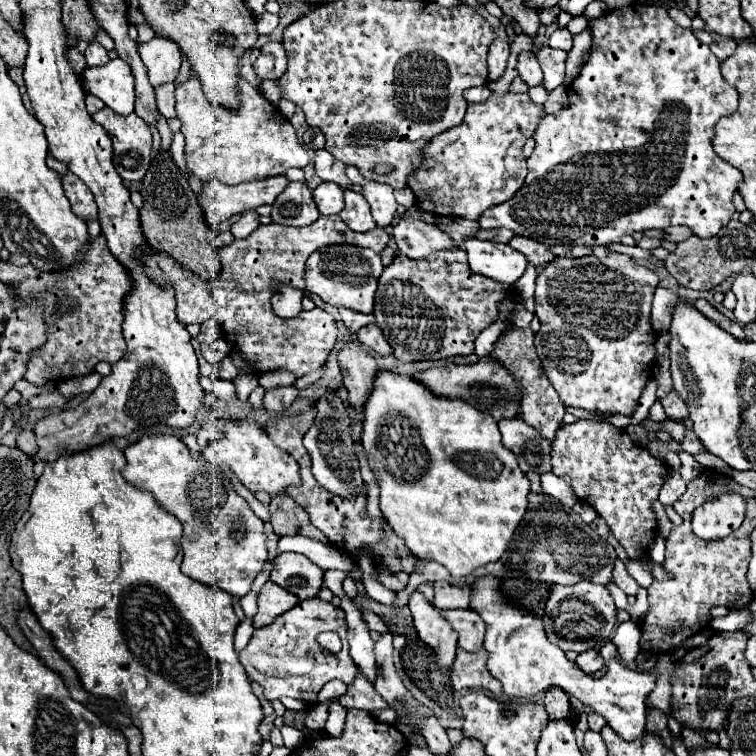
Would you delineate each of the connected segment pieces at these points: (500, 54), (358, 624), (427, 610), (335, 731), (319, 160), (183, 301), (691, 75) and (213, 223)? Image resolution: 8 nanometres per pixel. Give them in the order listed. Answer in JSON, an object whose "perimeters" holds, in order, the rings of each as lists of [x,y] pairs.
{"perimeters":[[[[495,38],[489,48],[489,58],[487,58],[487,68],[489,68],[487,82],[495,82],[505,74],[507,58],[509,58],[509,44],[501,38]]],[[[343,596],[341,598],[341,608],[345,610],[347,616],[347,640],[349,640],[349,654],[361,674],[369,680],[375,682],[377,678],[377,662],[373,654],[373,640],[369,636],[367,624],[361,620],[361,612],[355,608],[355,604]]],[[[413,592],[409,598],[409,608],[413,612],[419,640],[425,642],[435,652],[437,664],[443,670],[449,670],[455,660],[457,632],[451,626],[447,626],[439,610],[429,600],[425,600],[423,594]]],[[[331,700],[329,718],[327,718],[327,734],[329,736],[341,736],[343,734],[343,722],[345,722],[345,710],[337,700]]],[[[317,150],[313,164],[315,164],[317,176],[323,178],[325,182],[335,182],[341,190],[351,188],[351,180],[347,180],[345,176],[345,164],[339,164],[339,160],[335,160],[327,150]]],[[[321,216],[315,224],[309,224],[305,228],[291,228],[279,224],[259,226],[255,232],[249,234],[249,238],[235,240],[221,250],[223,268],[219,272],[217,284],[199,280],[199,276],[195,276],[191,270],[175,264],[171,256],[159,254],[149,246],[143,252],[143,260],[149,276],[155,282],[169,282],[175,288],[177,318],[181,324],[203,324],[211,316],[217,316],[223,330],[247,330],[239,334],[229,334],[225,338],[229,344],[233,344],[233,348],[241,352],[243,360],[255,372],[289,370],[301,378],[325,364],[339,334],[337,324],[333,316],[323,312],[321,308],[313,308],[311,312],[299,312],[297,318],[283,320],[275,316],[269,298],[275,292],[277,284],[305,286],[303,272],[309,254],[317,248],[336,244],[355,244],[381,252],[389,244],[389,234],[383,228],[361,234],[353,232],[351,228],[347,228],[347,224],[343,224],[343,220],[339,220],[339,216]]],[[[627,6],[621,10],[611,10],[607,14],[603,14],[601,18],[591,18],[589,20],[589,32],[593,38],[591,44],[591,54],[589,60],[585,62],[579,78],[575,78],[575,82],[569,88],[569,106],[543,116],[533,138],[535,138],[535,150],[531,154],[531,158],[527,160],[529,164],[529,174],[527,180],[523,184],[523,188],[511,198],[507,200],[507,204],[499,204],[495,208],[489,208],[487,212],[483,212],[483,216],[479,218],[479,228],[487,230],[487,228],[509,228],[515,234],[521,234],[525,238],[533,238],[537,242],[543,242],[547,246],[555,246],[555,244],[583,244],[583,246],[605,246],[611,242],[619,242],[619,238],[623,234],[633,234],[633,232],[643,232],[649,228],[667,228],[667,226],[687,226],[691,228],[691,232],[699,238],[711,238],[715,236],[723,226],[727,226],[727,222],[731,220],[735,206],[731,202],[731,196],[737,192],[737,184],[743,180],[741,172],[737,168],[733,168],[731,164],[727,164],[723,158],[719,158],[715,154],[715,150],[711,148],[711,136],[713,136],[713,128],[715,122],[727,114],[733,114],[737,108],[737,92],[735,88],[725,82],[725,78],[719,72],[719,60],[715,58],[715,54],[709,50],[707,44],[701,44],[695,34],[687,28],[681,28],[679,24],[675,24],[667,10],[661,6]]],[[[275,176],[259,182],[243,182],[239,186],[227,186],[221,182],[203,184],[197,202],[205,214],[207,224],[213,232],[219,230],[219,224],[229,220],[235,214],[255,210],[261,204],[273,204],[279,192],[287,186],[285,176]]]]}

